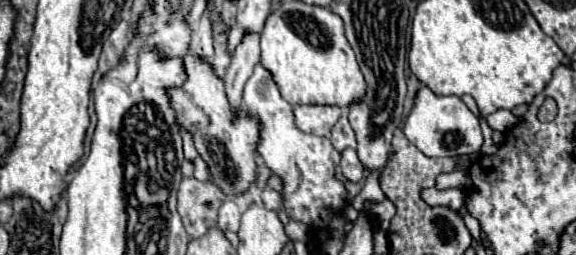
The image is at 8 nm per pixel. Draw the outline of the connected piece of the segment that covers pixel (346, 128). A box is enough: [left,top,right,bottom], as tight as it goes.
[330,113,356,151]

